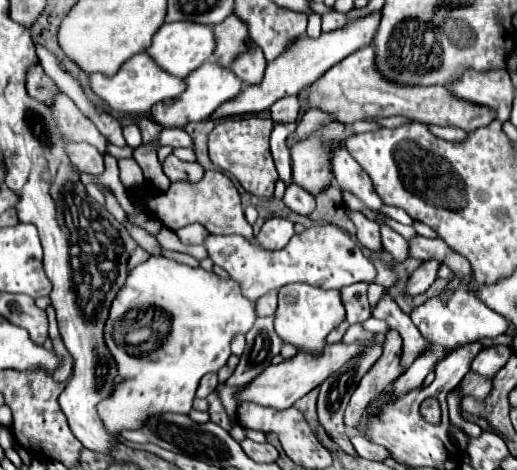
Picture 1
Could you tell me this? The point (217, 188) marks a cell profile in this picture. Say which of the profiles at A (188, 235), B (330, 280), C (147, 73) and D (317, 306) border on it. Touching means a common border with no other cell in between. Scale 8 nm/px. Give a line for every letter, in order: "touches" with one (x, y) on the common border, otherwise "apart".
A: touches (193, 223)
B: touches (230, 234)
C: apart
D: apart

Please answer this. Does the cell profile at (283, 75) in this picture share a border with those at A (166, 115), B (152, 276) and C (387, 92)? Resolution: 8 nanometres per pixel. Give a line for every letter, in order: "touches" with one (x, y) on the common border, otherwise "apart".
A: touches (225, 102)
B: apart
C: touches (332, 66)

